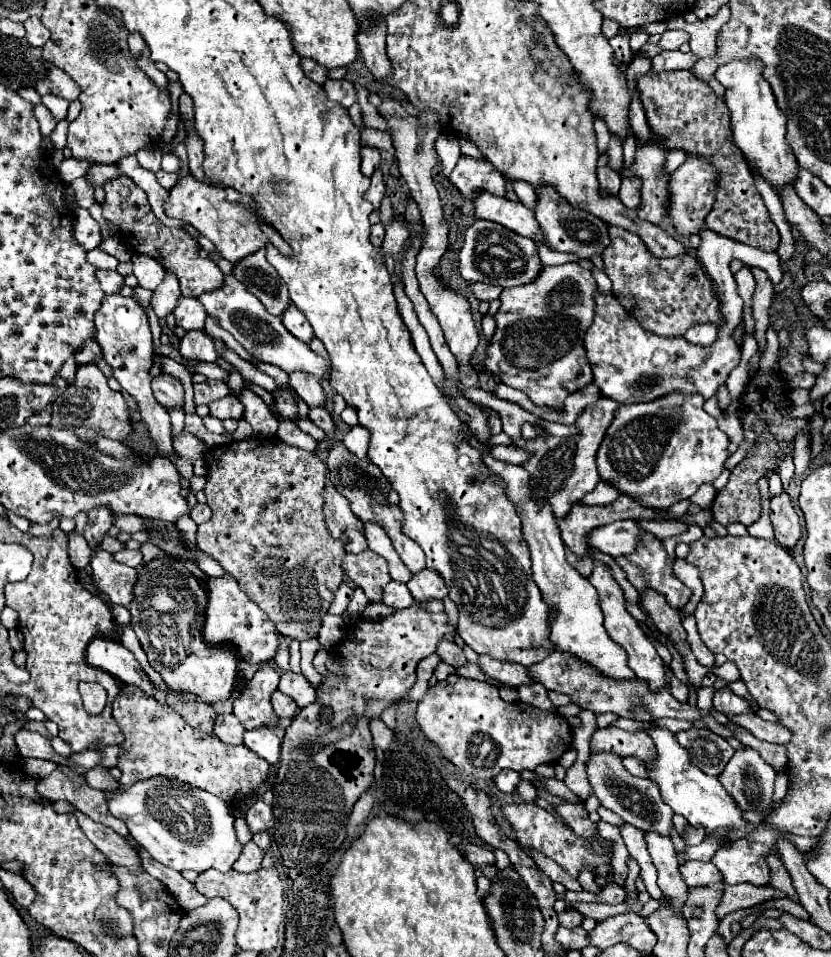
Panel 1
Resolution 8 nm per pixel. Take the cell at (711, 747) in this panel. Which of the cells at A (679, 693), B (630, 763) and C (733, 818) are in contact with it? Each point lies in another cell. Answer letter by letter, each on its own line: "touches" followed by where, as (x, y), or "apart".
A: apart
B: apart
C: touches (691, 759)

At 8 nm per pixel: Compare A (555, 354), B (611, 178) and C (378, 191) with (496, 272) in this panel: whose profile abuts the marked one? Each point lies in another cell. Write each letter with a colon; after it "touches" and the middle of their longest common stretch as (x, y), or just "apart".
A: touches (524, 284)
B: apart
C: apart

